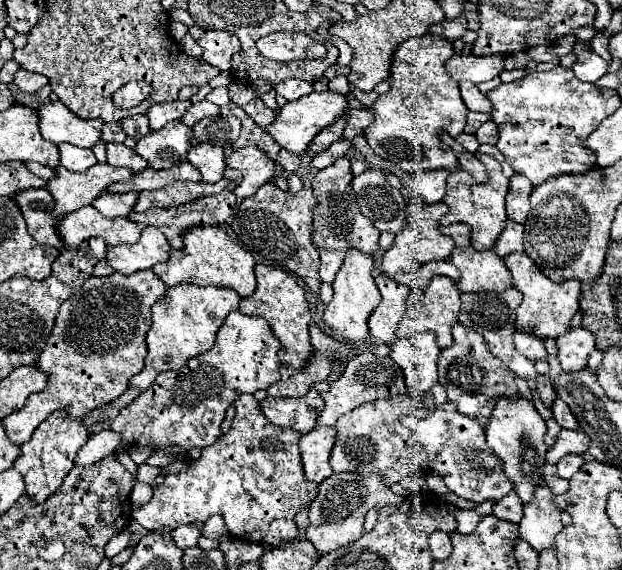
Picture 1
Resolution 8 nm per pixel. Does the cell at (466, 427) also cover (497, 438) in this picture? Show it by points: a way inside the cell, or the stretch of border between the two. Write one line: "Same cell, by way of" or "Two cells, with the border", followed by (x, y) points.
Two cells, with the border (485, 428), (486, 441), (497, 455), (497, 458), (503, 463), (504, 473), (512, 481), (513, 490)

